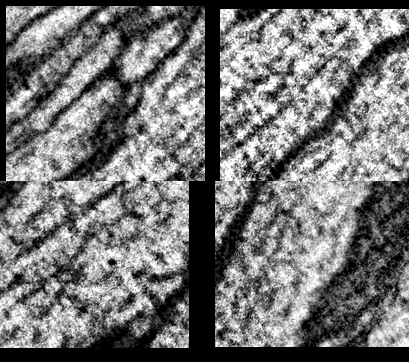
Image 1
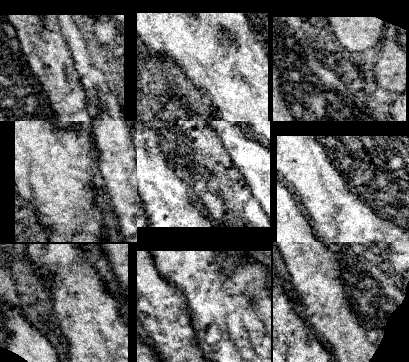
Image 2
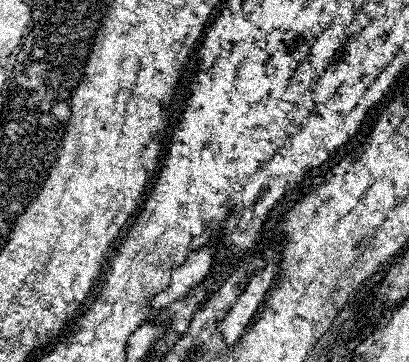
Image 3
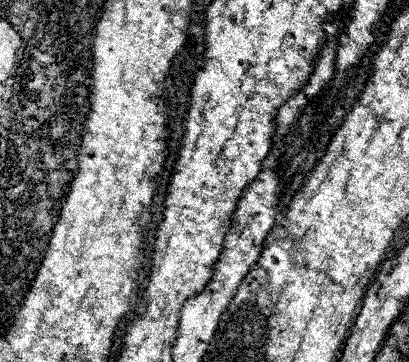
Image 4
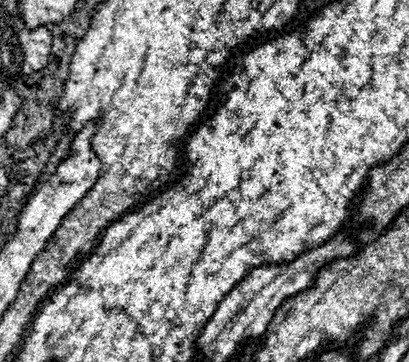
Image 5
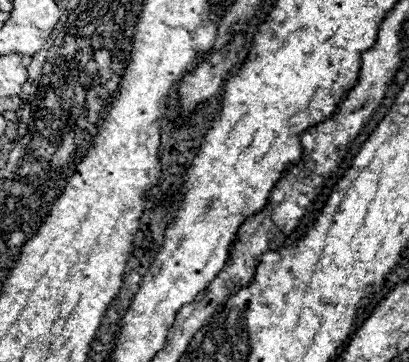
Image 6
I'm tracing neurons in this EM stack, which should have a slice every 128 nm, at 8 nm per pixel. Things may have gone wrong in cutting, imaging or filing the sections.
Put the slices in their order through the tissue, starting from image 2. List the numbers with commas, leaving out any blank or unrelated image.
2, 6, 4, 3, 1, 5

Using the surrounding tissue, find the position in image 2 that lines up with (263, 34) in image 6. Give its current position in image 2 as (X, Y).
(304, 304)

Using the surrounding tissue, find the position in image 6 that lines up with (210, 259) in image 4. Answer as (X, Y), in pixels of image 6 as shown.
(204, 262)

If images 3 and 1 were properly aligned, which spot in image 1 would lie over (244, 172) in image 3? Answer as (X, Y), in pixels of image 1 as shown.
(168, 180)

